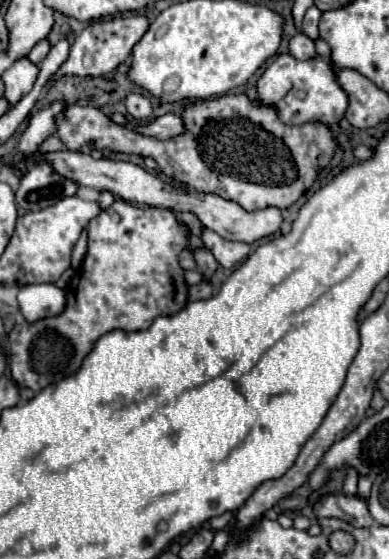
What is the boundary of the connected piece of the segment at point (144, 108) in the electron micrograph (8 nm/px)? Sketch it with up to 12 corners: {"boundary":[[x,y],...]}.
{"boundary":[[141,93],[125,97],[127,113],[147,121],[153,113],[151,101]]}

